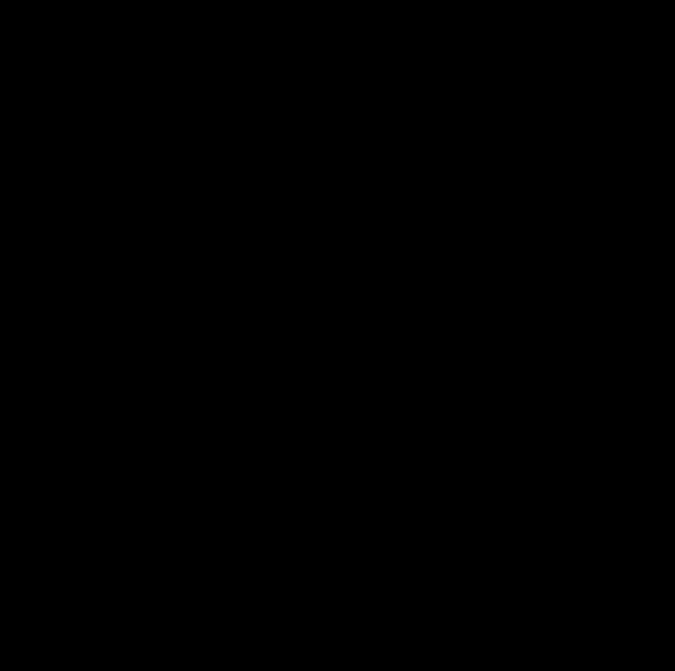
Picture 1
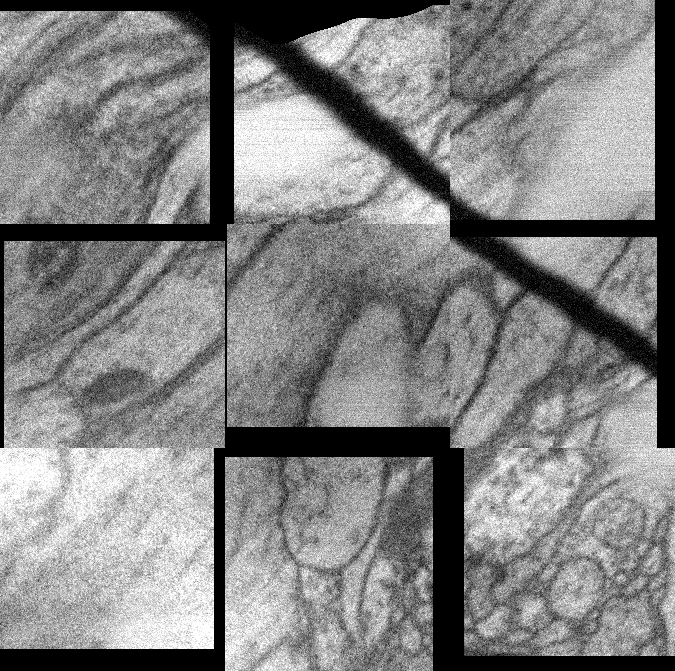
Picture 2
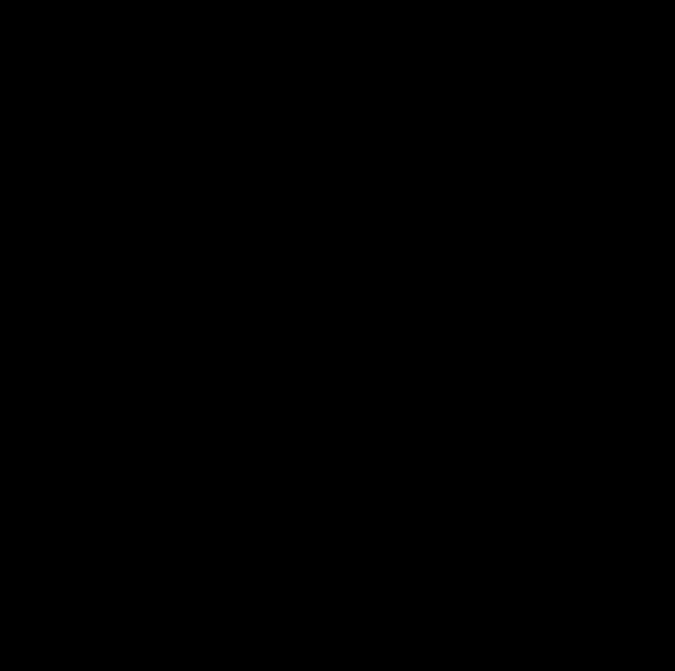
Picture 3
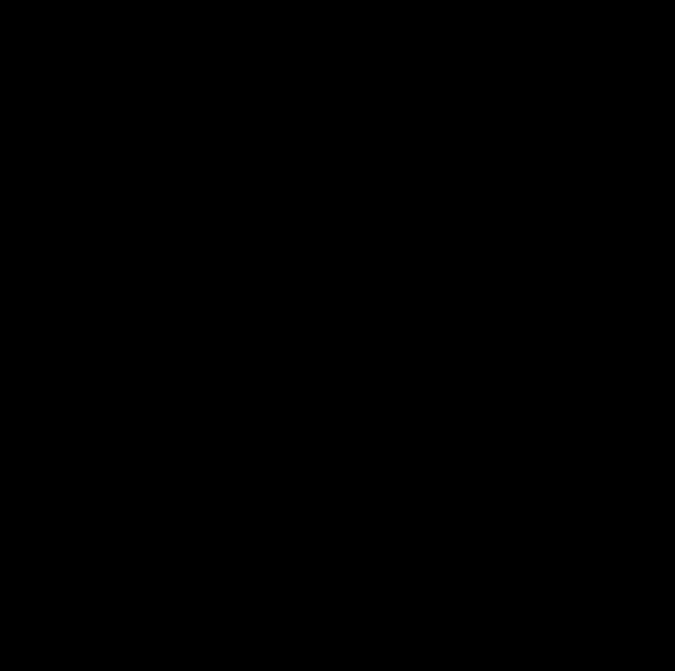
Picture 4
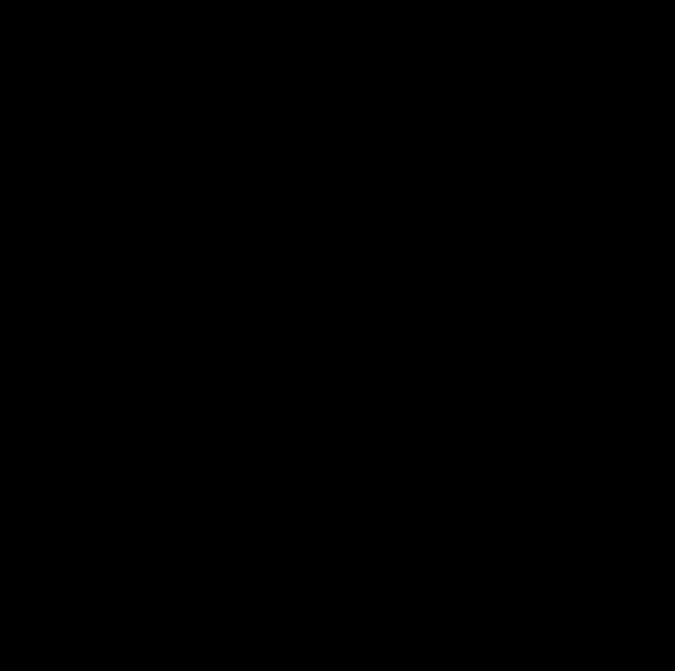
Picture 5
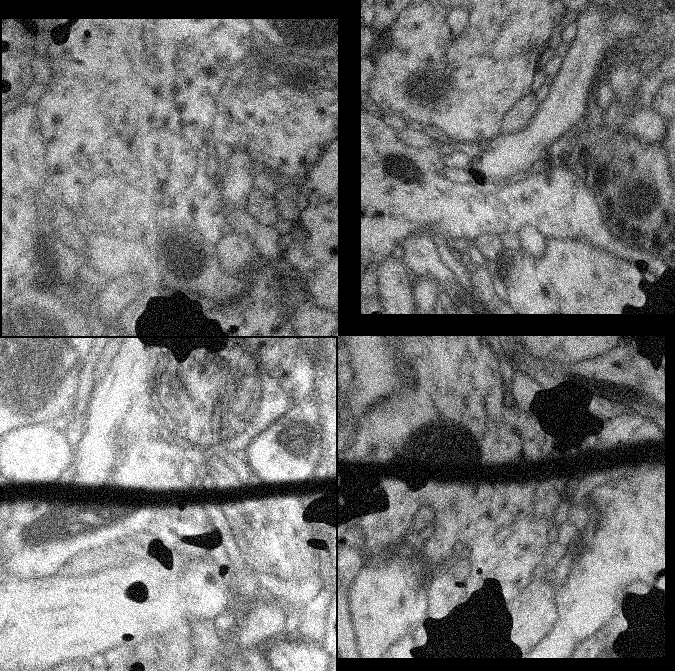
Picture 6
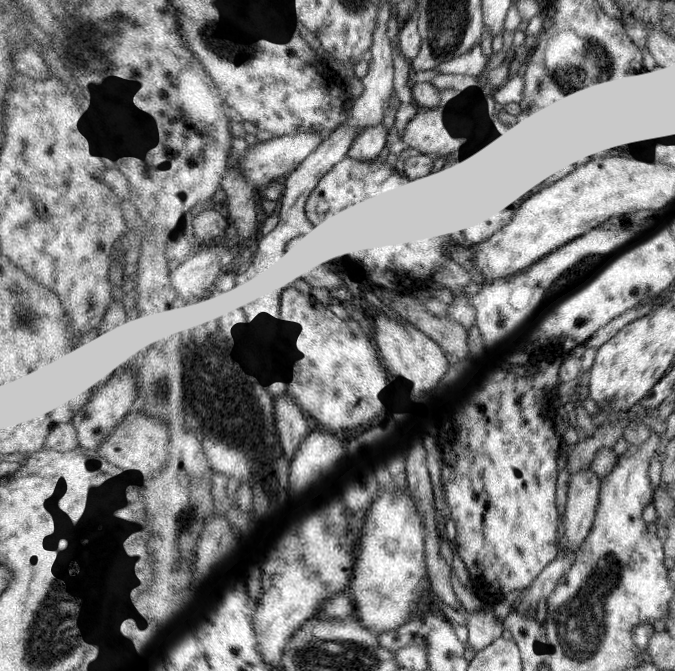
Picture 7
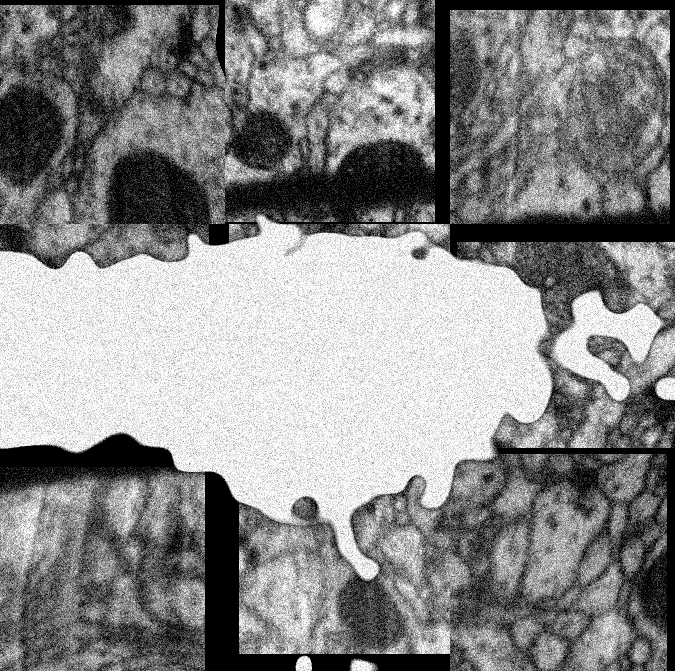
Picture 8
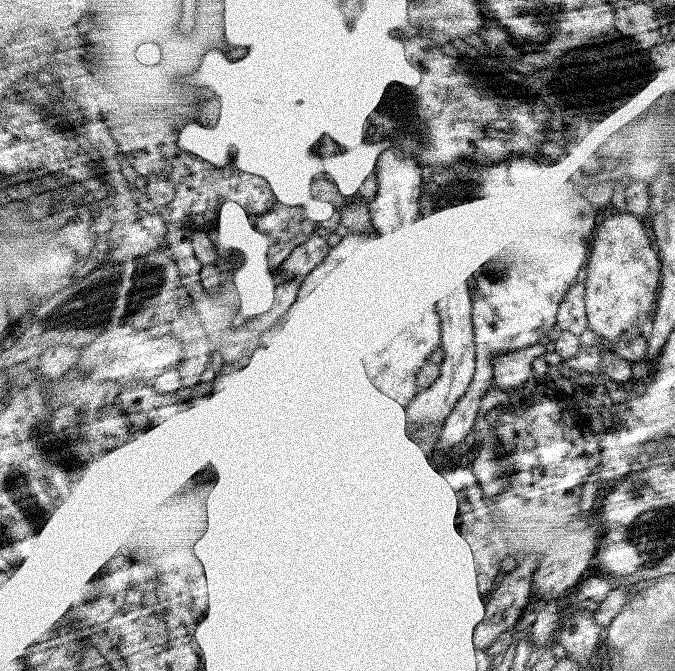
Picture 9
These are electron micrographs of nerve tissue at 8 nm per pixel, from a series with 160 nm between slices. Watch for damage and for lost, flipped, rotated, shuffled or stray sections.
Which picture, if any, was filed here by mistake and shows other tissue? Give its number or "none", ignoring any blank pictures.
2

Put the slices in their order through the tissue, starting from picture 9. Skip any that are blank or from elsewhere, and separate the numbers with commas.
9, 7, 6, 8

